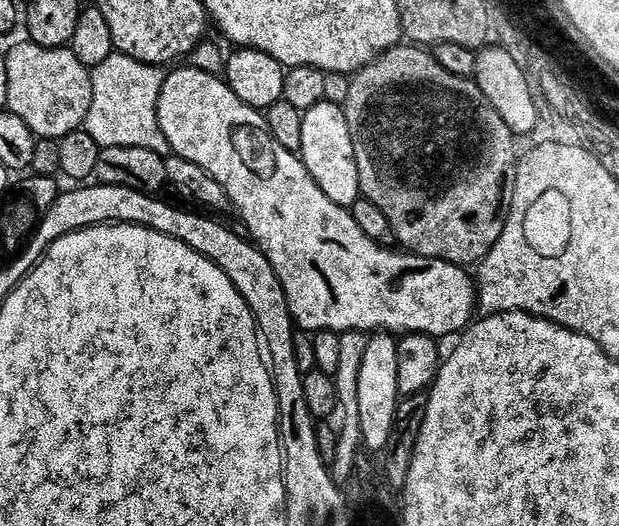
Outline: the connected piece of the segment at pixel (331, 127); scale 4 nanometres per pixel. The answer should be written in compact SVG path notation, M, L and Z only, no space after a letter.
M318 102L303 113L300 162L306 165L309 177L317 182L335 206L345 208L354 197L359 197L358 161L354 158L354 143L350 141L346 115L339 103L337 106L334 102Z

